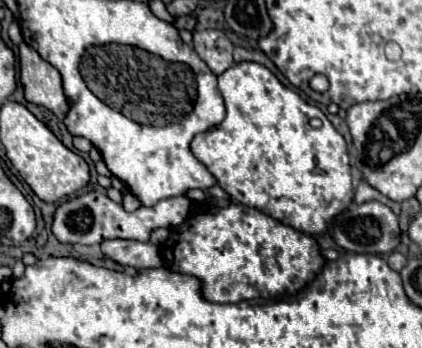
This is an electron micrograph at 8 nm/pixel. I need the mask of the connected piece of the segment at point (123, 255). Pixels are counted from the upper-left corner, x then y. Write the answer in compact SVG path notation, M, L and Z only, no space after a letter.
M115 239L115 241L103 241L101 251L109 259L113 259L115 263L121 263L125 267L135 267L135 269L163 267L159 247L153 243Z

